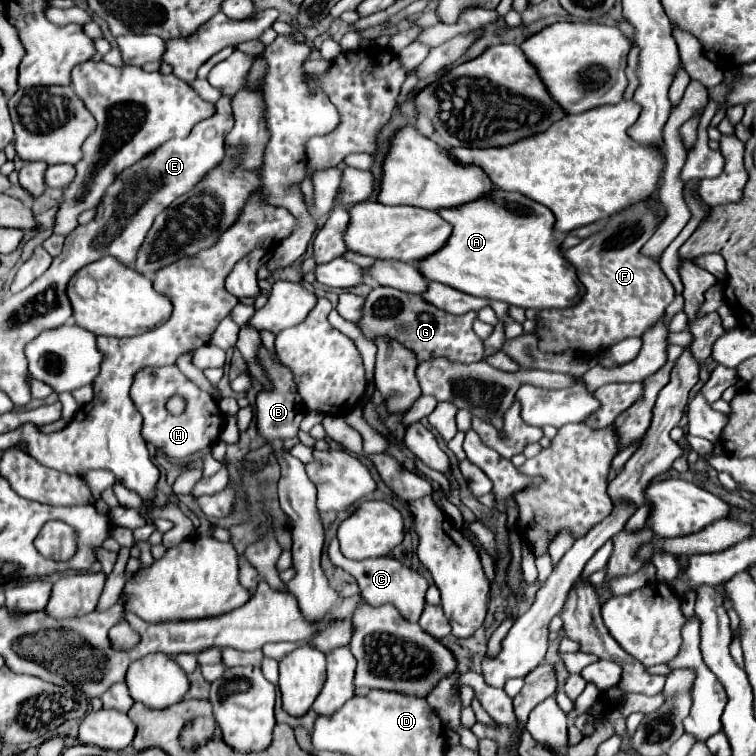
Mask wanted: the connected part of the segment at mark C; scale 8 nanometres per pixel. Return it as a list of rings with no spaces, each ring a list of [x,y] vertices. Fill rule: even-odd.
[[[332,539],[328,545],[328,557],[334,565],[342,567],[344,571],[352,573],[352,577],[358,581],[360,591],[362,591],[362,599],[366,603],[376,605],[384,605],[390,603],[394,605],[400,615],[404,615],[404,619],[408,619],[408,623],[418,623],[420,619],[420,611],[424,611],[426,605],[426,591],[428,591],[428,581],[414,569],[402,565],[400,561],[396,561],[394,557],[380,557],[380,559],[366,559],[366,561],[352,561],[346,559],[338,547],[338,539]]]

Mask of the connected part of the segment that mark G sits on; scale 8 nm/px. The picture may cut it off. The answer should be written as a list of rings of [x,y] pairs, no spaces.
[[[374,287],[362,307],[362,317],[358,327],[362,335],[370,341],[378,337],[394,339],[416,353],[416,359],[422,363],[424,359],[444,357],[452,363],[476,363],[484,357],[484,343],[472,331],[472,323],[476,321],[476,313],[468,311],[464,315],[446,313],[426,301],[420,295],[410,295],[392,287]]]

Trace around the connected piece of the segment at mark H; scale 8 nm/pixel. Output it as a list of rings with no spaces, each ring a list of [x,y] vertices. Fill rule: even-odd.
[[[158,367],[138,371],[130,389],[130,397],[140,415],[144,417],[142,437],[150,441],[156,449],[162,449],[172,459],[184,459],[192,457],[194,453],[206,451],[218,441],[220,431],[224,427],[226,417],[220,413],[216,399],[210,397],[208,393],[202,393],[194,383],[190,383],[190,379],[184,377],[178,367]],[[170,395],[182,395],[188,401],[182,415],[172,415],[166,411],[166,401]]]

